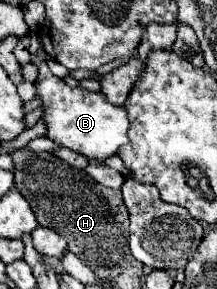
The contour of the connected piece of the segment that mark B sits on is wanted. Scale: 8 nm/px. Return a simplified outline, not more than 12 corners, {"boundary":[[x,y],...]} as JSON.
{"boundary":[[40,55],[36,99],[50,141],[88,159],[128,143],[124,107],[68,87]]}

